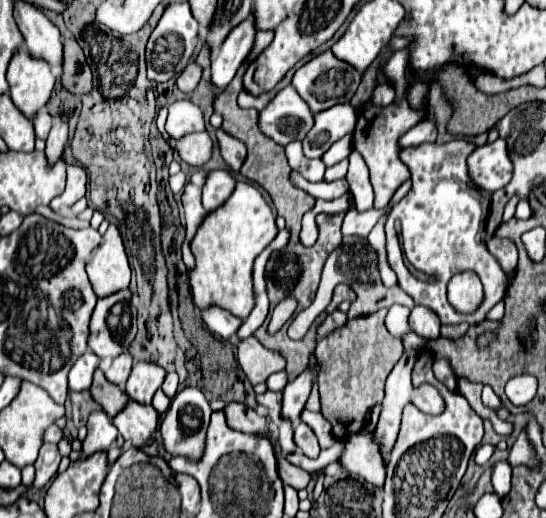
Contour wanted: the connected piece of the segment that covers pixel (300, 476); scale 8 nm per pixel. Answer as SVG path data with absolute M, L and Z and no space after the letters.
M276 448L276 456L280 458L280 478L284 478L284 484L294 486L296 490L302 490L302 488L306 488L310 484L310 480L312 480L312 474L310 472L292 466L286 458L280 456L280 450L278 448Z

